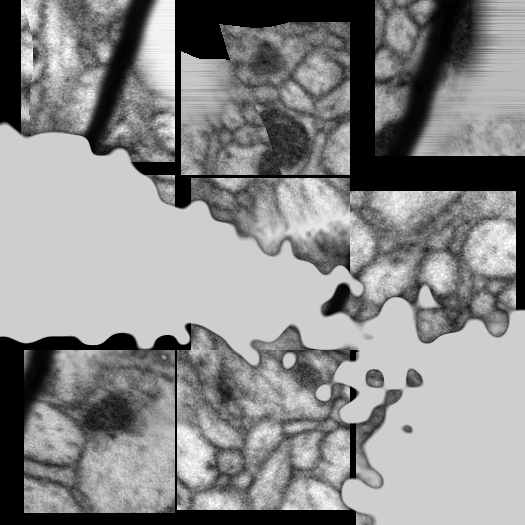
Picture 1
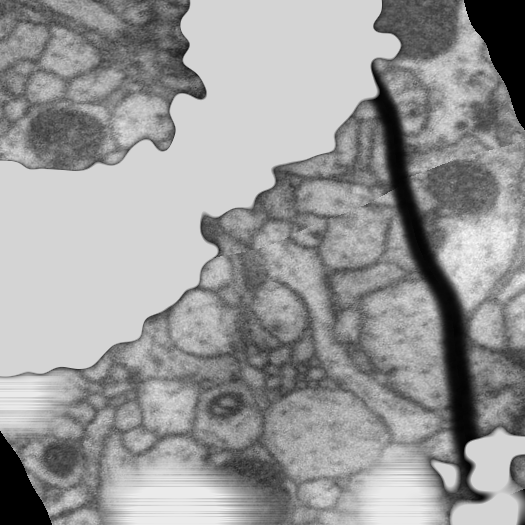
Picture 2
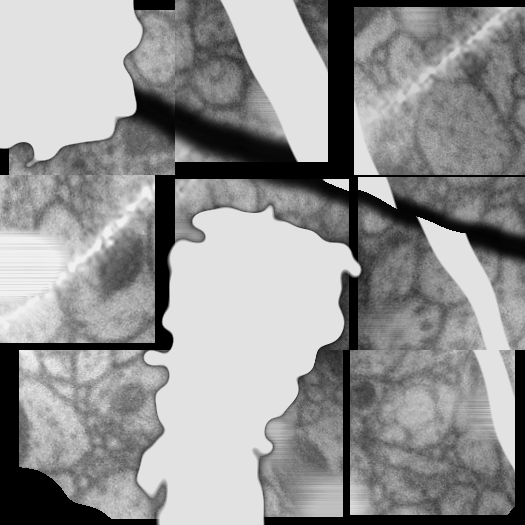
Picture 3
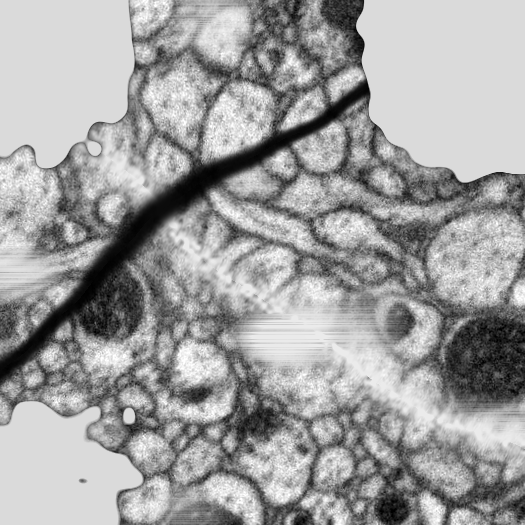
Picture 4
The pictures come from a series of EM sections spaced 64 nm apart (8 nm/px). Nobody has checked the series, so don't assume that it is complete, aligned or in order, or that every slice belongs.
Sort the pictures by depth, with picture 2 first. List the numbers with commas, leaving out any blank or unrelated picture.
2, 4, 3, 1

